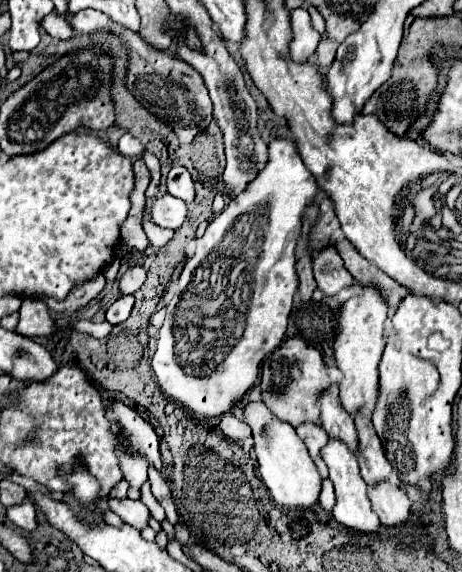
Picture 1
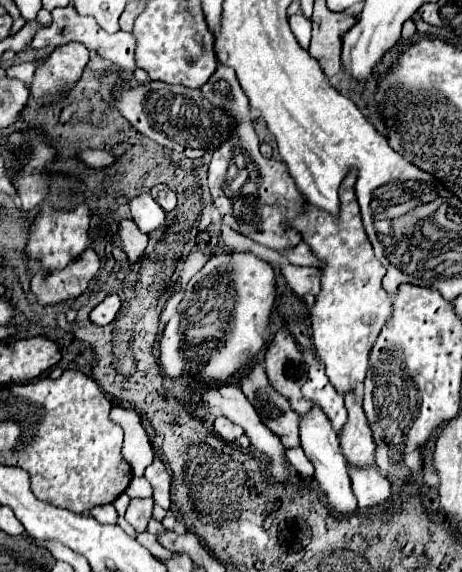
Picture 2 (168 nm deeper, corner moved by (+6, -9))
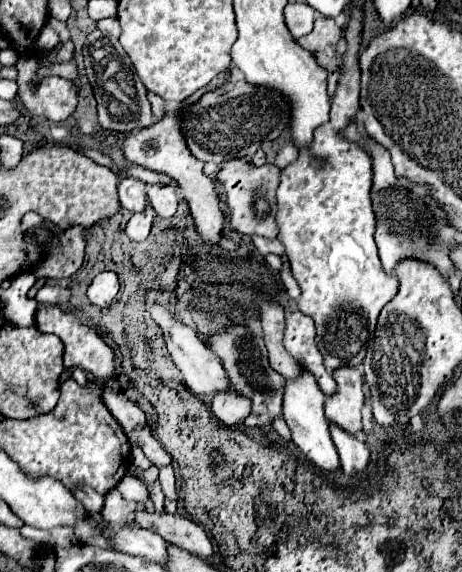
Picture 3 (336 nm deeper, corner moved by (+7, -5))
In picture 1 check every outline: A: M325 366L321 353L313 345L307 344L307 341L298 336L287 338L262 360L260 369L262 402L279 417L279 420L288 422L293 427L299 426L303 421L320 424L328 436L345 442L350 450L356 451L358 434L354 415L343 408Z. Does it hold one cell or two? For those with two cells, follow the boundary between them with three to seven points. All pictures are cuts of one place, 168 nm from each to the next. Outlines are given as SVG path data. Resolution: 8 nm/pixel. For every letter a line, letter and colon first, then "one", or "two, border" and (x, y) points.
A: two, border (331, 386), (327, 387), (317, 398), (320, 423)

